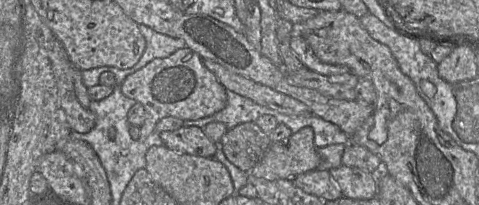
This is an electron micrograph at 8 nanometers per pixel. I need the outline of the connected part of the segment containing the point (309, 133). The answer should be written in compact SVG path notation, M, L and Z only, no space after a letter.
M304 127L288 139L271 143L250 173L259 179L276 180L317 169L321 163L312 128Z

